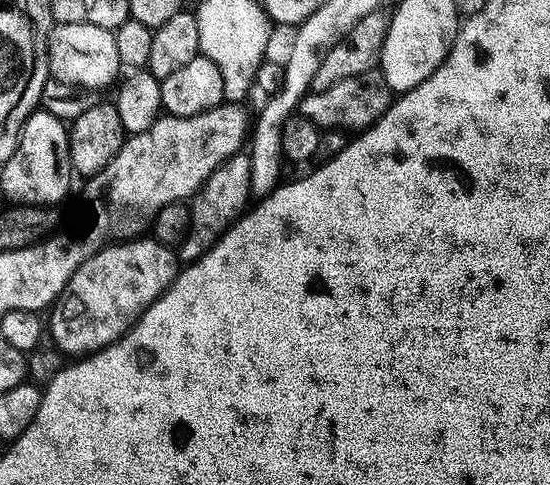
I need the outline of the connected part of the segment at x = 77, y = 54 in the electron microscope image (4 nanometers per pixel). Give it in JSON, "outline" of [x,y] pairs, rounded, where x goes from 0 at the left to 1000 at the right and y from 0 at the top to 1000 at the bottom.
{"outline":[[[171,47],[96,49],[87,72],[87,146],[93,165],[138,175],[144,184],[180,188],[187,175],[209,169],[220,157],[222,136],[205,62],[171,56]]]}

